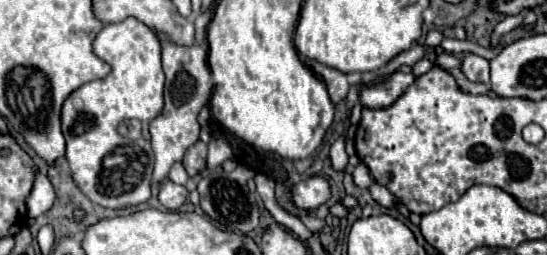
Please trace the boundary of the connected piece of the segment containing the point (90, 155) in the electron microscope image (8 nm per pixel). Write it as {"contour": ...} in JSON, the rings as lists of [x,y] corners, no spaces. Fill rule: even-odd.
{"contour":[[[126,18],[118,24],[106,24],[94,38],[94,54],[112,66],[110,74],[102,80],[74,90],[62,104],[62,134],[66,138],[66,162],[80,188],[92,202],[104,208],[126,208],[142,204],[150,198],[150,180],[154,168],[154,152],[150,146],[148,124],[164,106],[164,72],[160,64],[160,42],[156,34],[134,18]]]}

